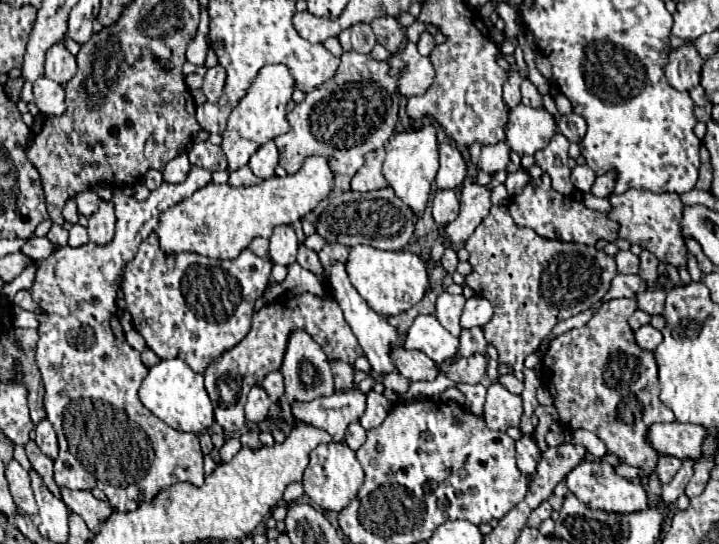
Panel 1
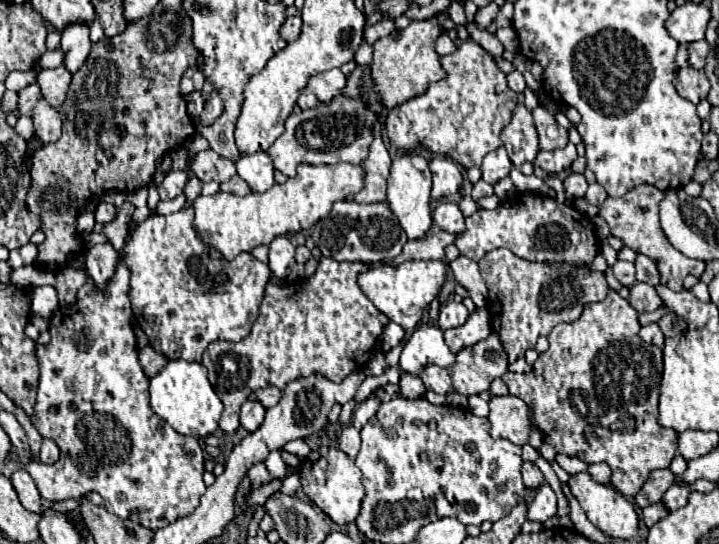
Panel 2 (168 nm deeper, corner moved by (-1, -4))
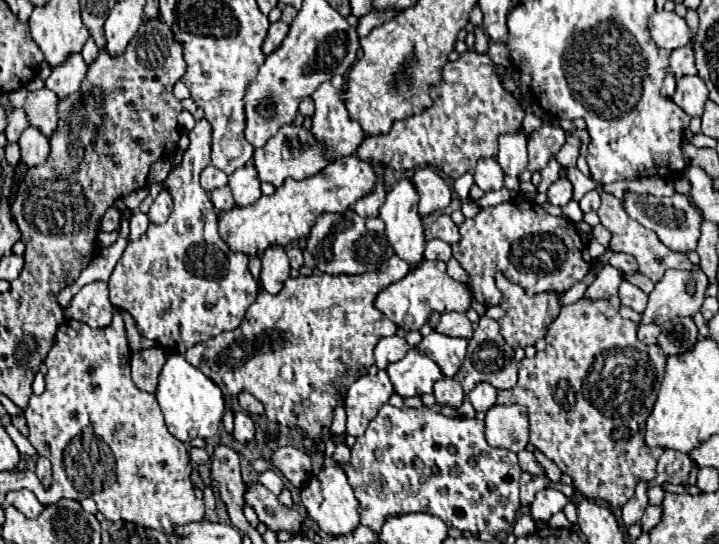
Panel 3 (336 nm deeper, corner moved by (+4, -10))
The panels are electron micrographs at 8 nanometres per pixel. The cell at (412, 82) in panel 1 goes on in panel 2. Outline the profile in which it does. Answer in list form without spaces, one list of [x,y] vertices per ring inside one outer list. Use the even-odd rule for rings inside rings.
[[[448,13],[430,17],[430,19],[412,21],[408,27],[400,29],[398,35],[386,35],[372,45],[374,57],[370,65],[370,77],[374,81],[374,91],[378,93],[378,99],[386,109],[394,109],[406,103],[408,99],[414,99],[426,93],[430,83],[446,77],[440,65],[440,55],[434,49],[436,39],[444,33],[442,23],[446,19],[448,19]]]

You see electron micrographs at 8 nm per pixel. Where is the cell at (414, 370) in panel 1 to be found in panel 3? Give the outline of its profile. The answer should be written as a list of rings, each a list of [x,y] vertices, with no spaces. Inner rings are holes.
[[[441,379],[433,385],[433,395],[439,405],[449,405],[449,407],[461,407],[465,393],[461,385],[455,379]]]

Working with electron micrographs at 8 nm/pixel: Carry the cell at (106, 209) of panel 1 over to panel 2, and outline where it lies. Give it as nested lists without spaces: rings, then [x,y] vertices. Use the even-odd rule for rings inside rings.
[[[110,243],[104,245],[94,245],[86,251],[86,273],[94,283],[94,289],[104,291],[106,283],[112,279],[114,271],[118,265],[118,253]]]

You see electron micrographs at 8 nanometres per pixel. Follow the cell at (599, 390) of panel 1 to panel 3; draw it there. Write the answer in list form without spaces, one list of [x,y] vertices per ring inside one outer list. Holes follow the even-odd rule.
[[[579,299],[577,303],[561,309],[559,317],[551,323],[545,335],[545,351],[537,353],[533,359],[525,357],[517,363],[517,385],[513,389],[499,391],[497,395],[501,405],[519,403],[527,407],[531,421],[531,443],[535,449],[547,455],[565,475],[571,475],[573,485],[583,497],[605,501],[613,509],[623,507],[623,523],[627,527],[637,523],[645,513],[649,505],[649,485],[645,481],[655,479],[657,459],[665,451],[663,447],[647,447],[643,433],[645,421],[657,399],[655,381],[659,389],[667,357],[657,345],[643,345],[637,339],[637,329],[639,323],[623,319],[609,299]]]

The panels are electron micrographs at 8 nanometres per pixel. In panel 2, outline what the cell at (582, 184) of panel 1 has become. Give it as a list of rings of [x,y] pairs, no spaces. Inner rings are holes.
[[[572,173],[564,179],[564,193],[568,197],[584,197],[586,189],[588,189],[588,183],[580,173]]]

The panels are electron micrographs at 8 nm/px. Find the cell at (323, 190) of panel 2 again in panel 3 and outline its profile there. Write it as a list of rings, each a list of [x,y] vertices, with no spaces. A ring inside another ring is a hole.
[[[355,155],[337,157],[313,177],[301,181],[287,179],[273,195],[263,195],[249,207],[235,207],[225,211],[219,217],[219,235],[231,251],[245,255],[261,255],[271,245],[285,247],[297,239],[307,237],[313,221],[321,213],[341,213],[349,209],[357,199],[365,197],[373,189],[375,181],[377,177],[371,163],[357,159]]]

